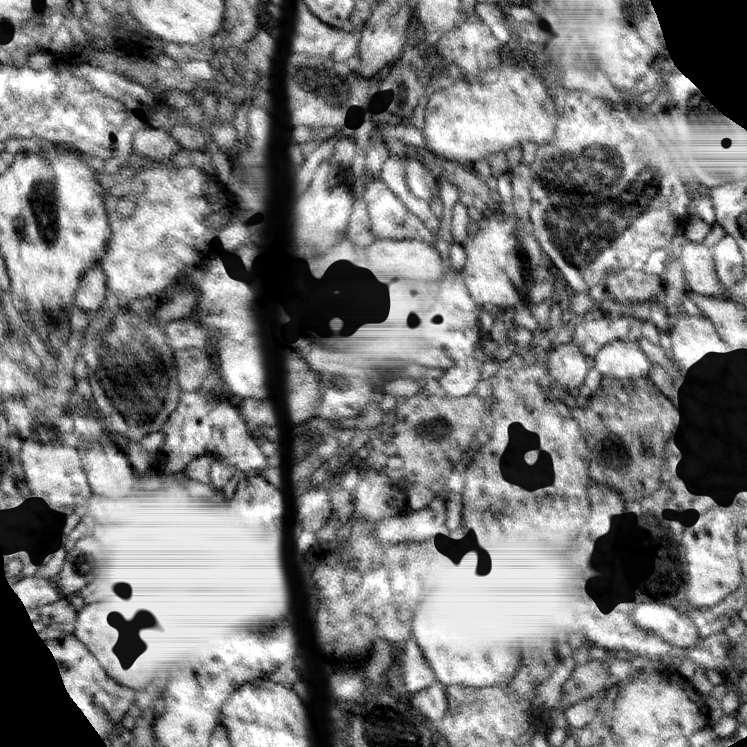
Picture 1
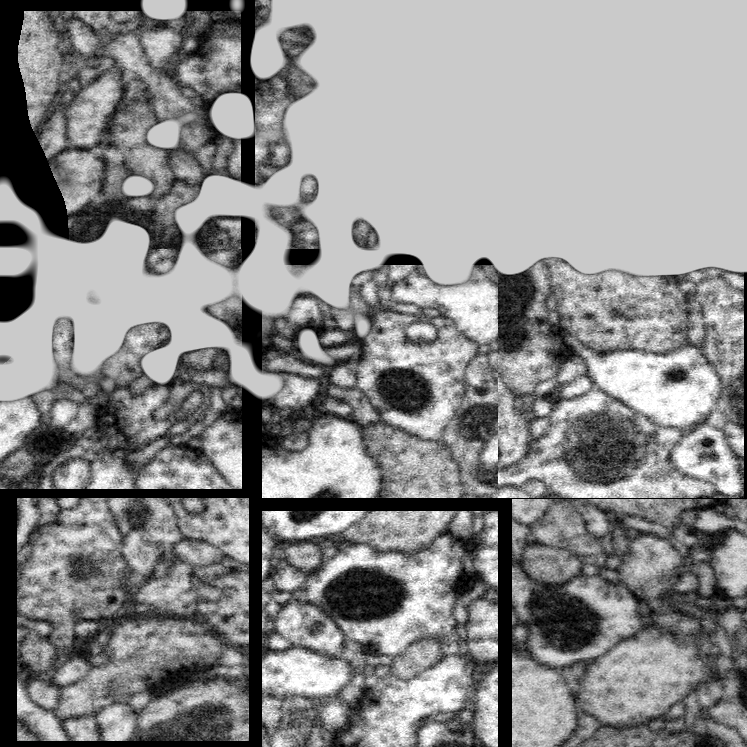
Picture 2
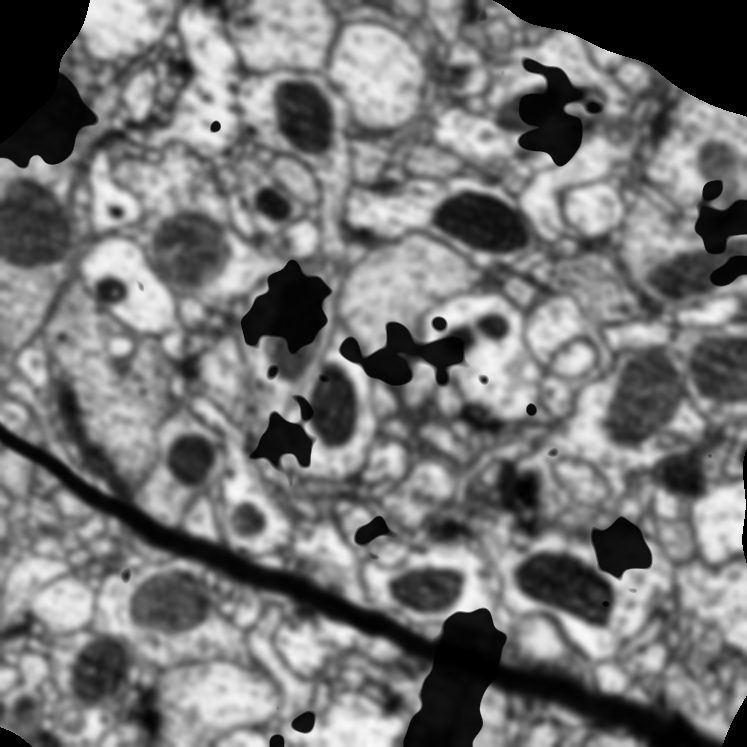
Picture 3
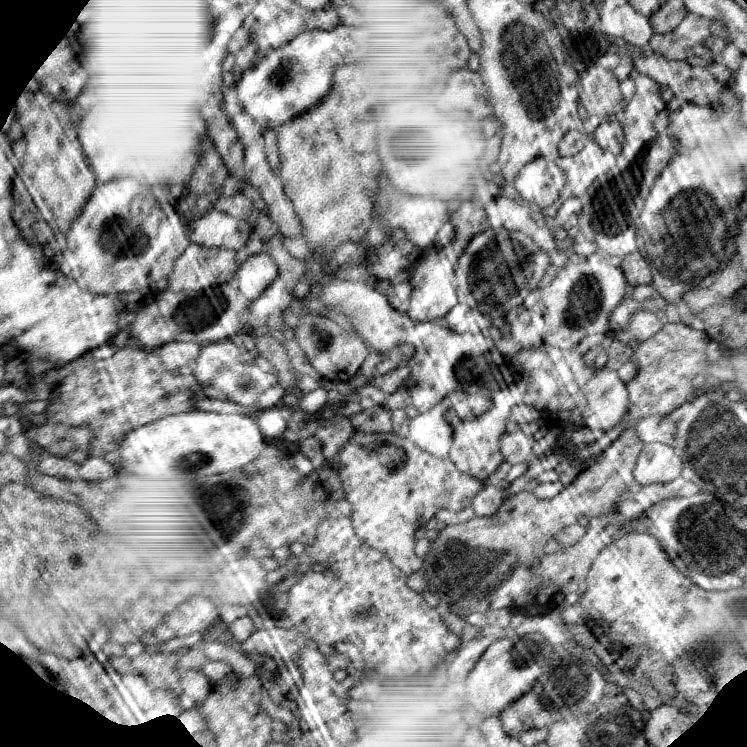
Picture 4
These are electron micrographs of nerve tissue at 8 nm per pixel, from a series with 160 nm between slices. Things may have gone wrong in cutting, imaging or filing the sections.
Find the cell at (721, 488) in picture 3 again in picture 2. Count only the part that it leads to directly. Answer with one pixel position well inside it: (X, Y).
(2, 412)

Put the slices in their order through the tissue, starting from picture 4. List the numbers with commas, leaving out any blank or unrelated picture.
4, 3, 2, 1

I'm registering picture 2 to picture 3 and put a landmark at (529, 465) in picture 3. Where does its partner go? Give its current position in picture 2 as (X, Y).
(184, 398)

